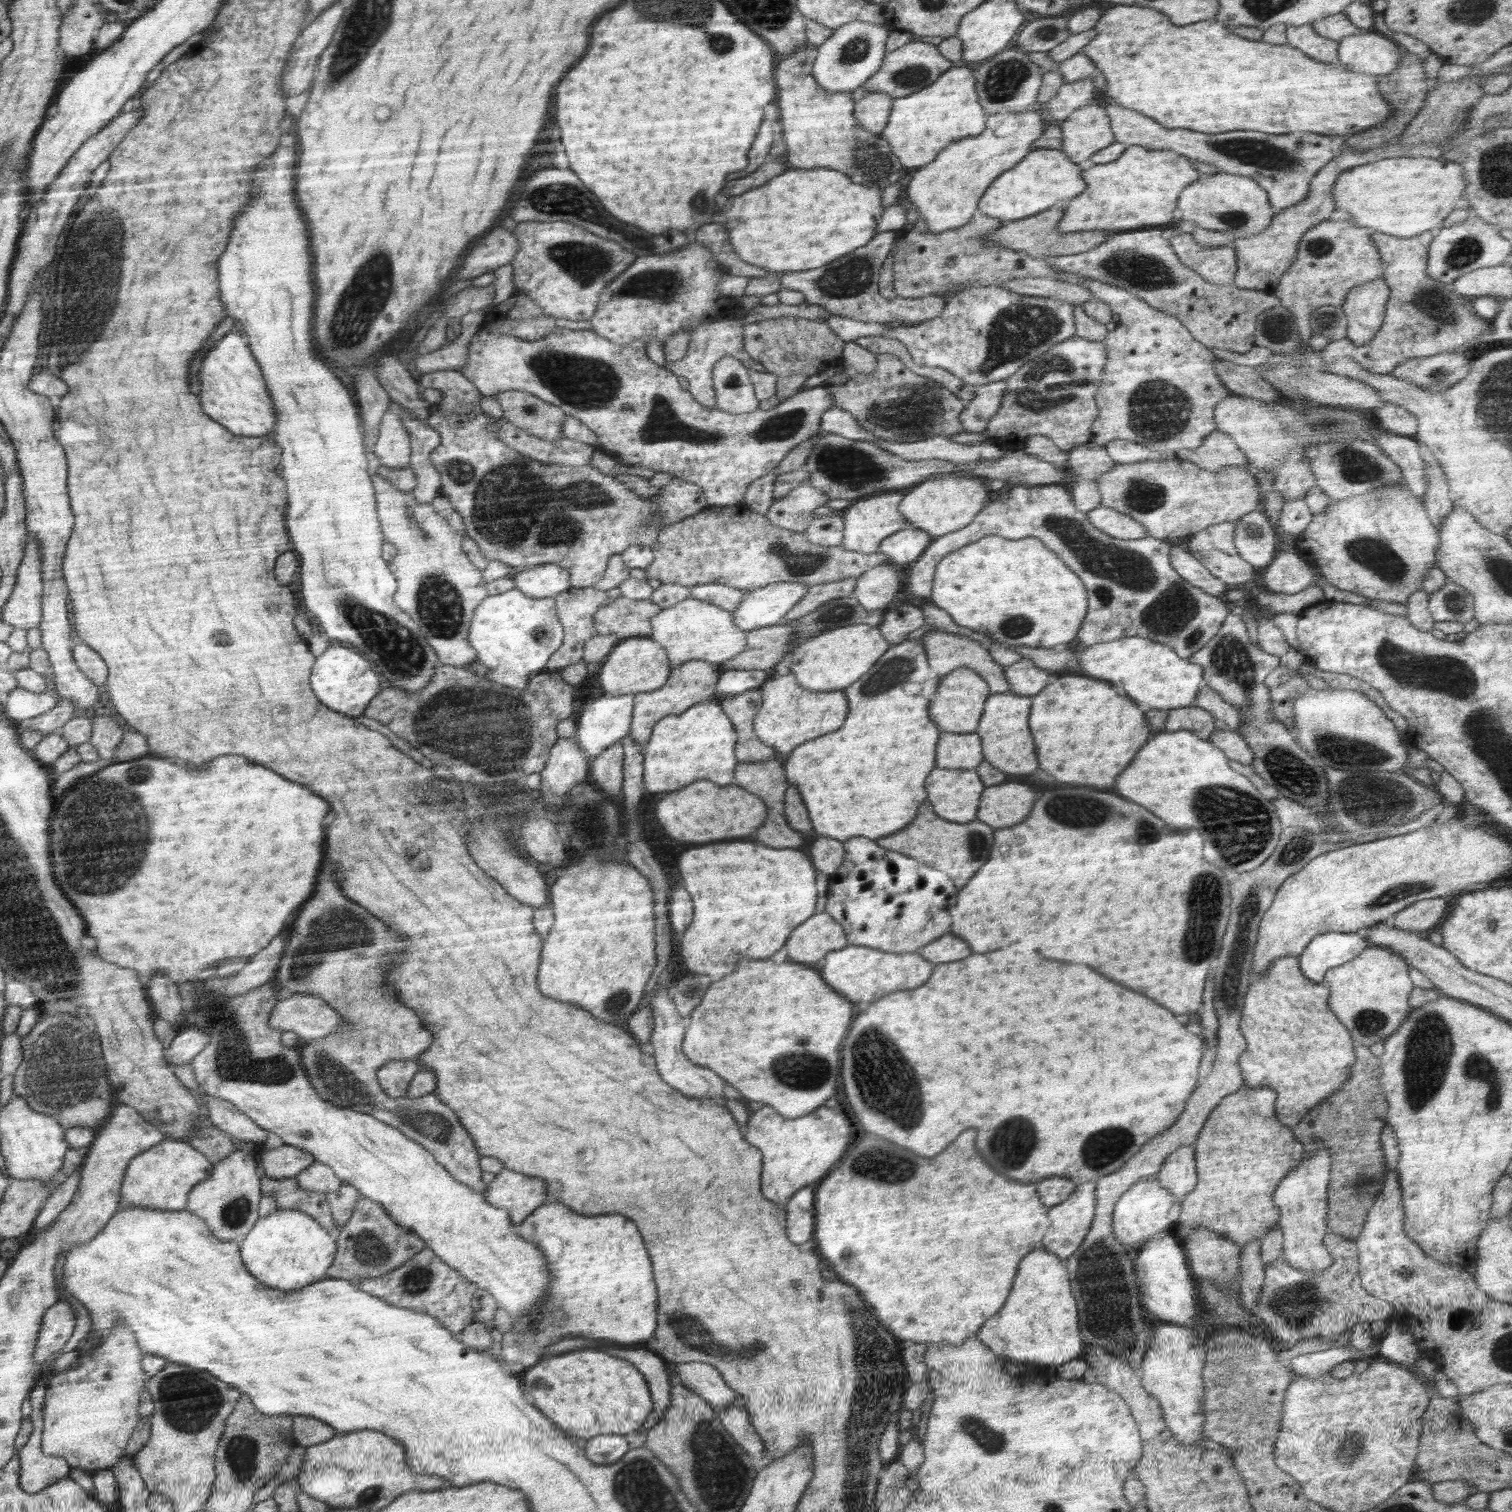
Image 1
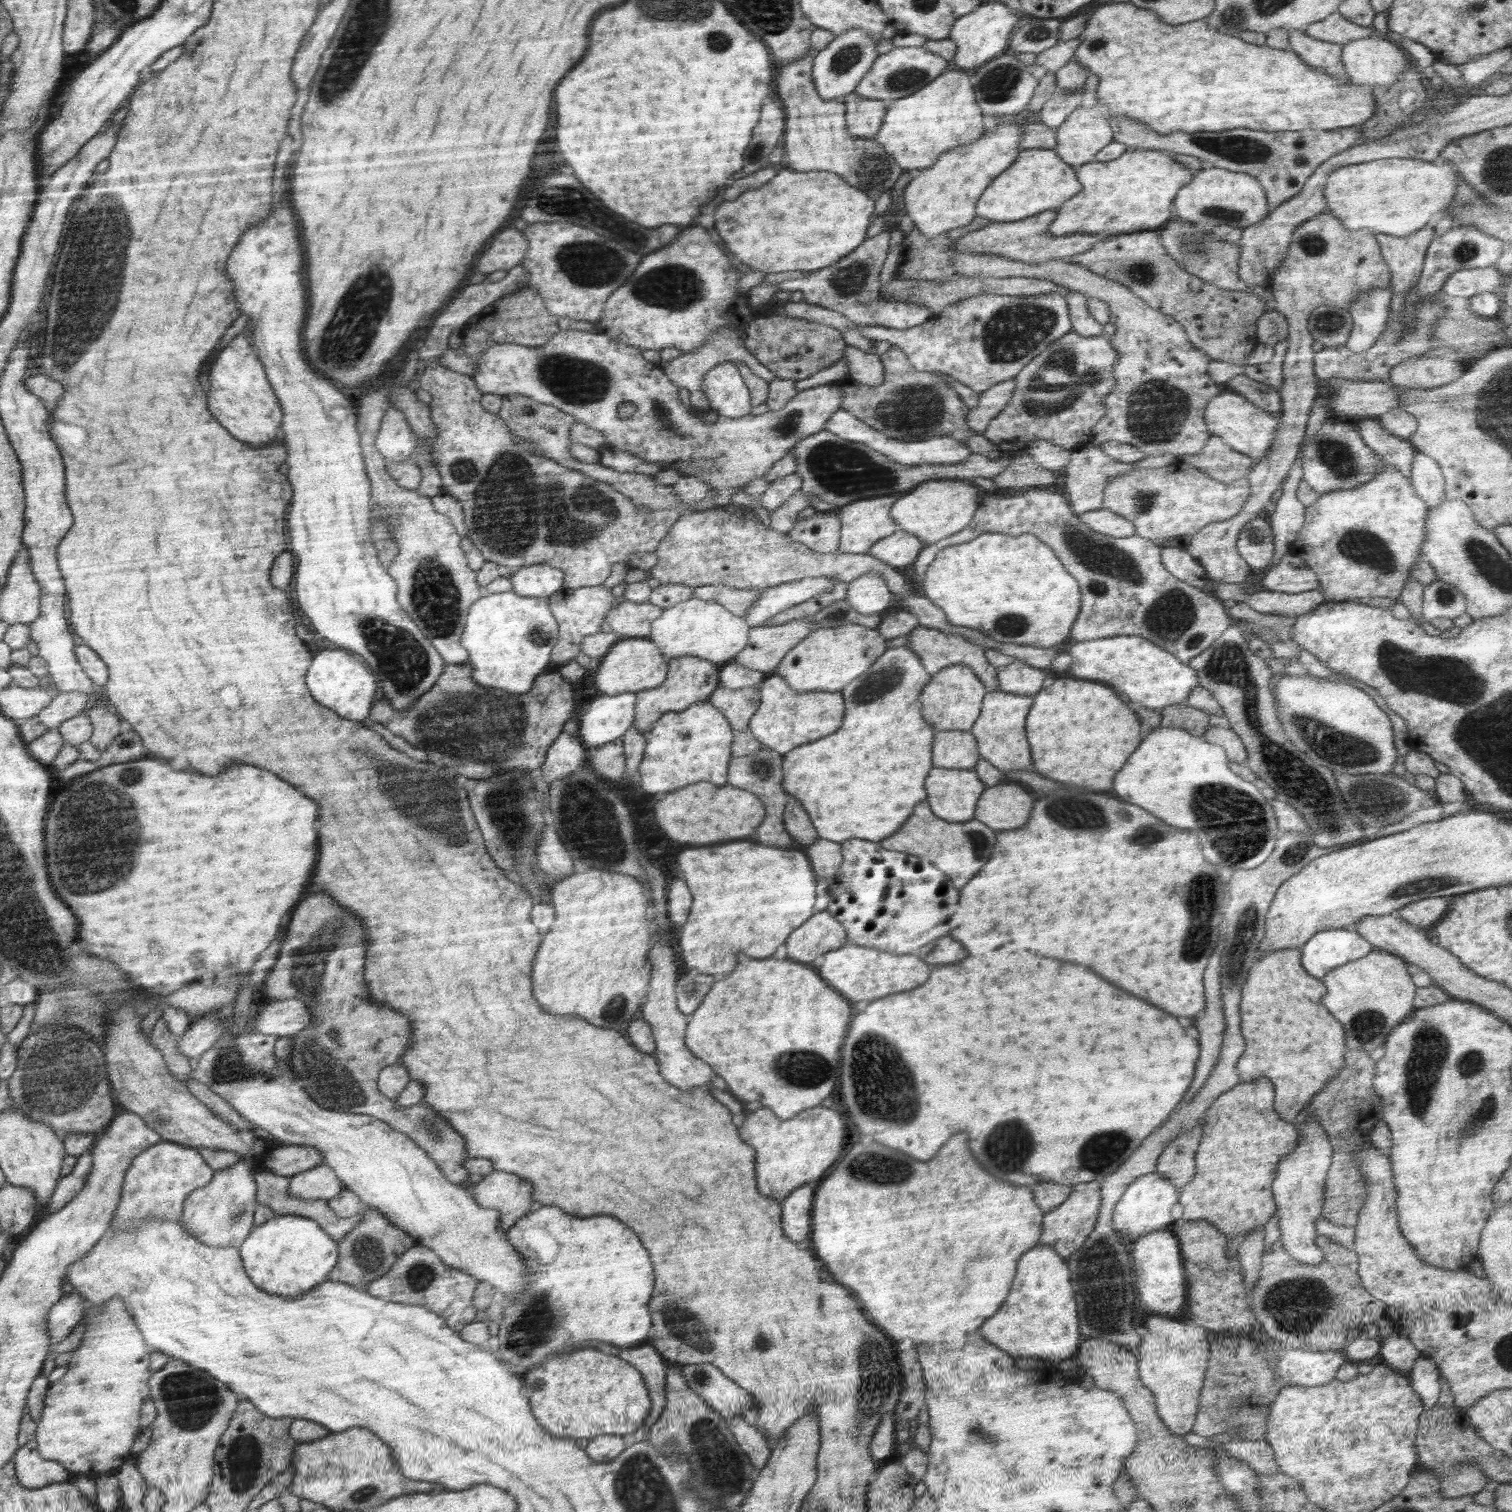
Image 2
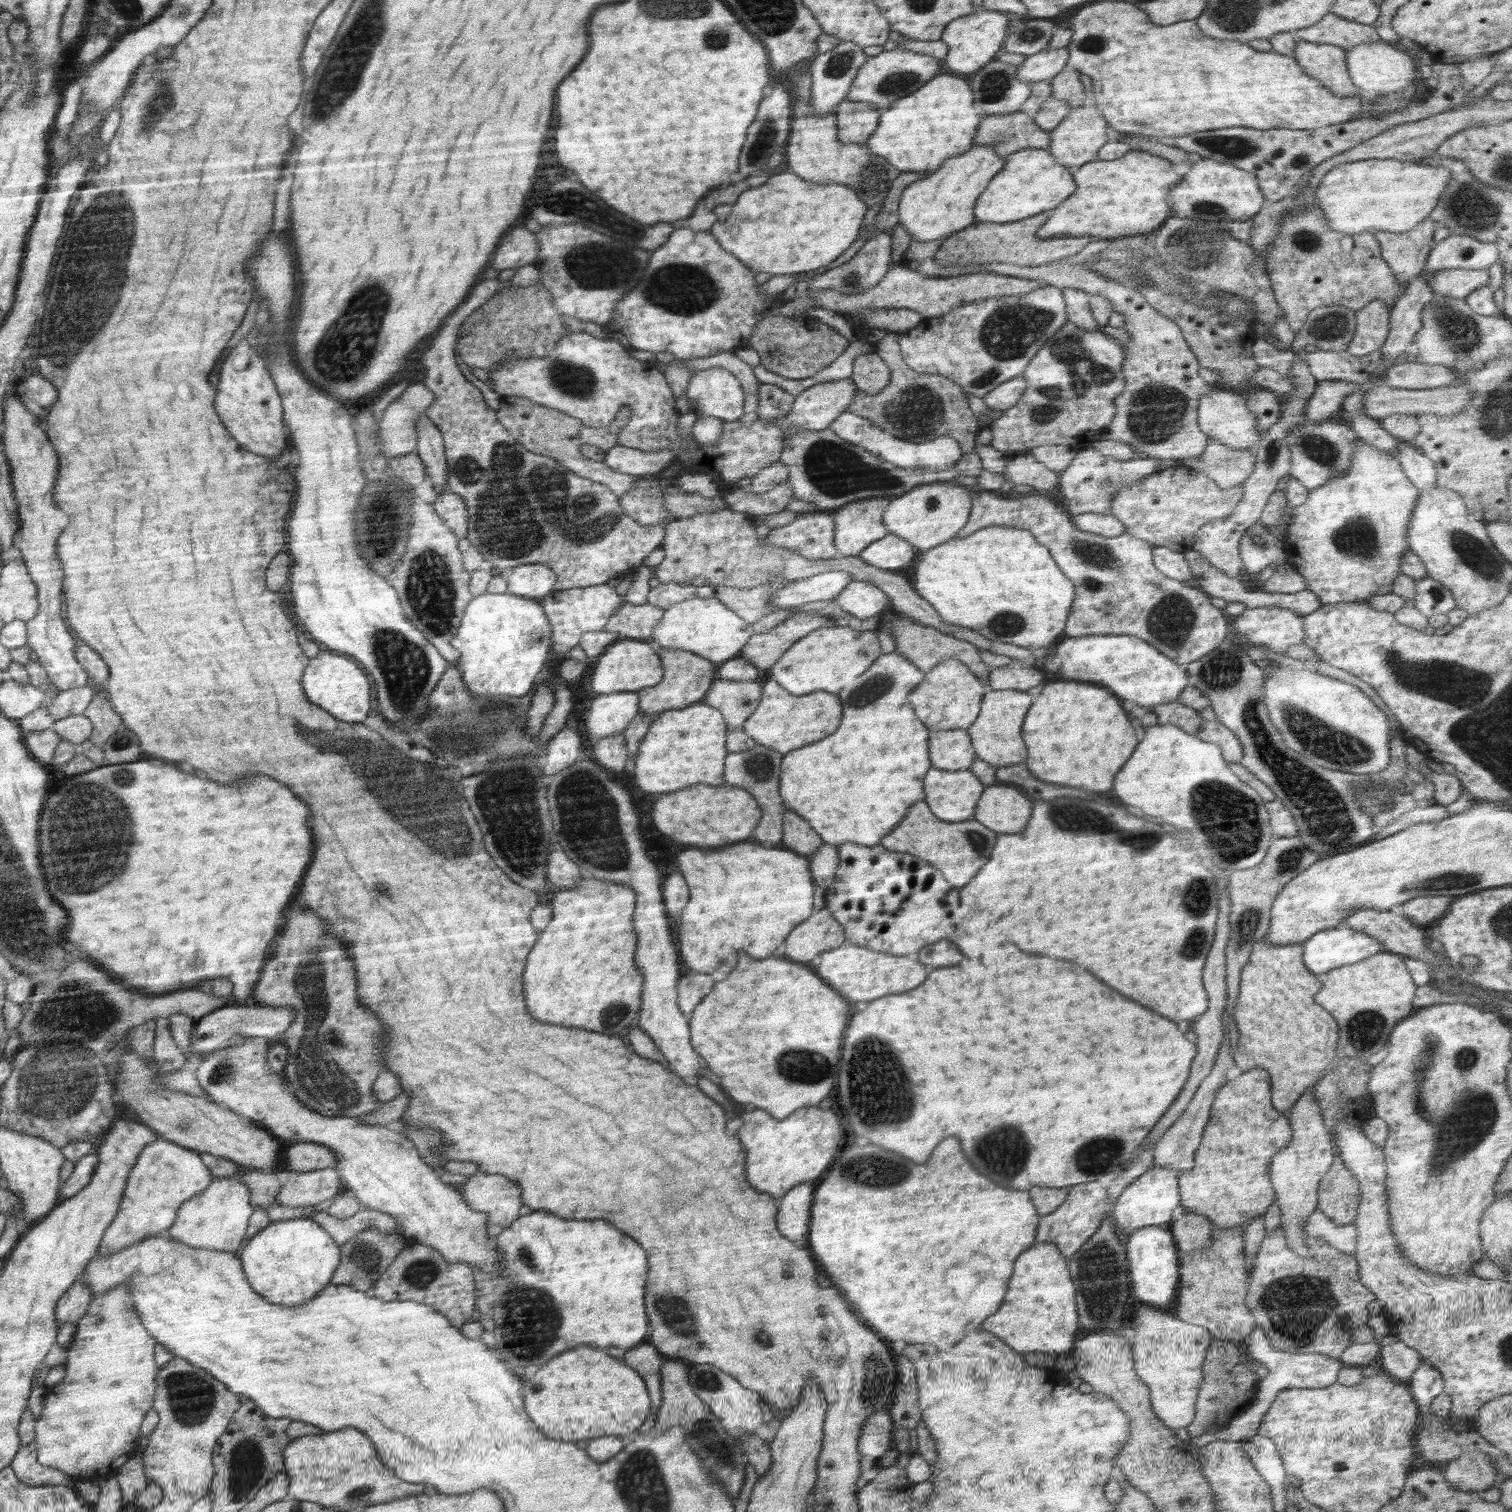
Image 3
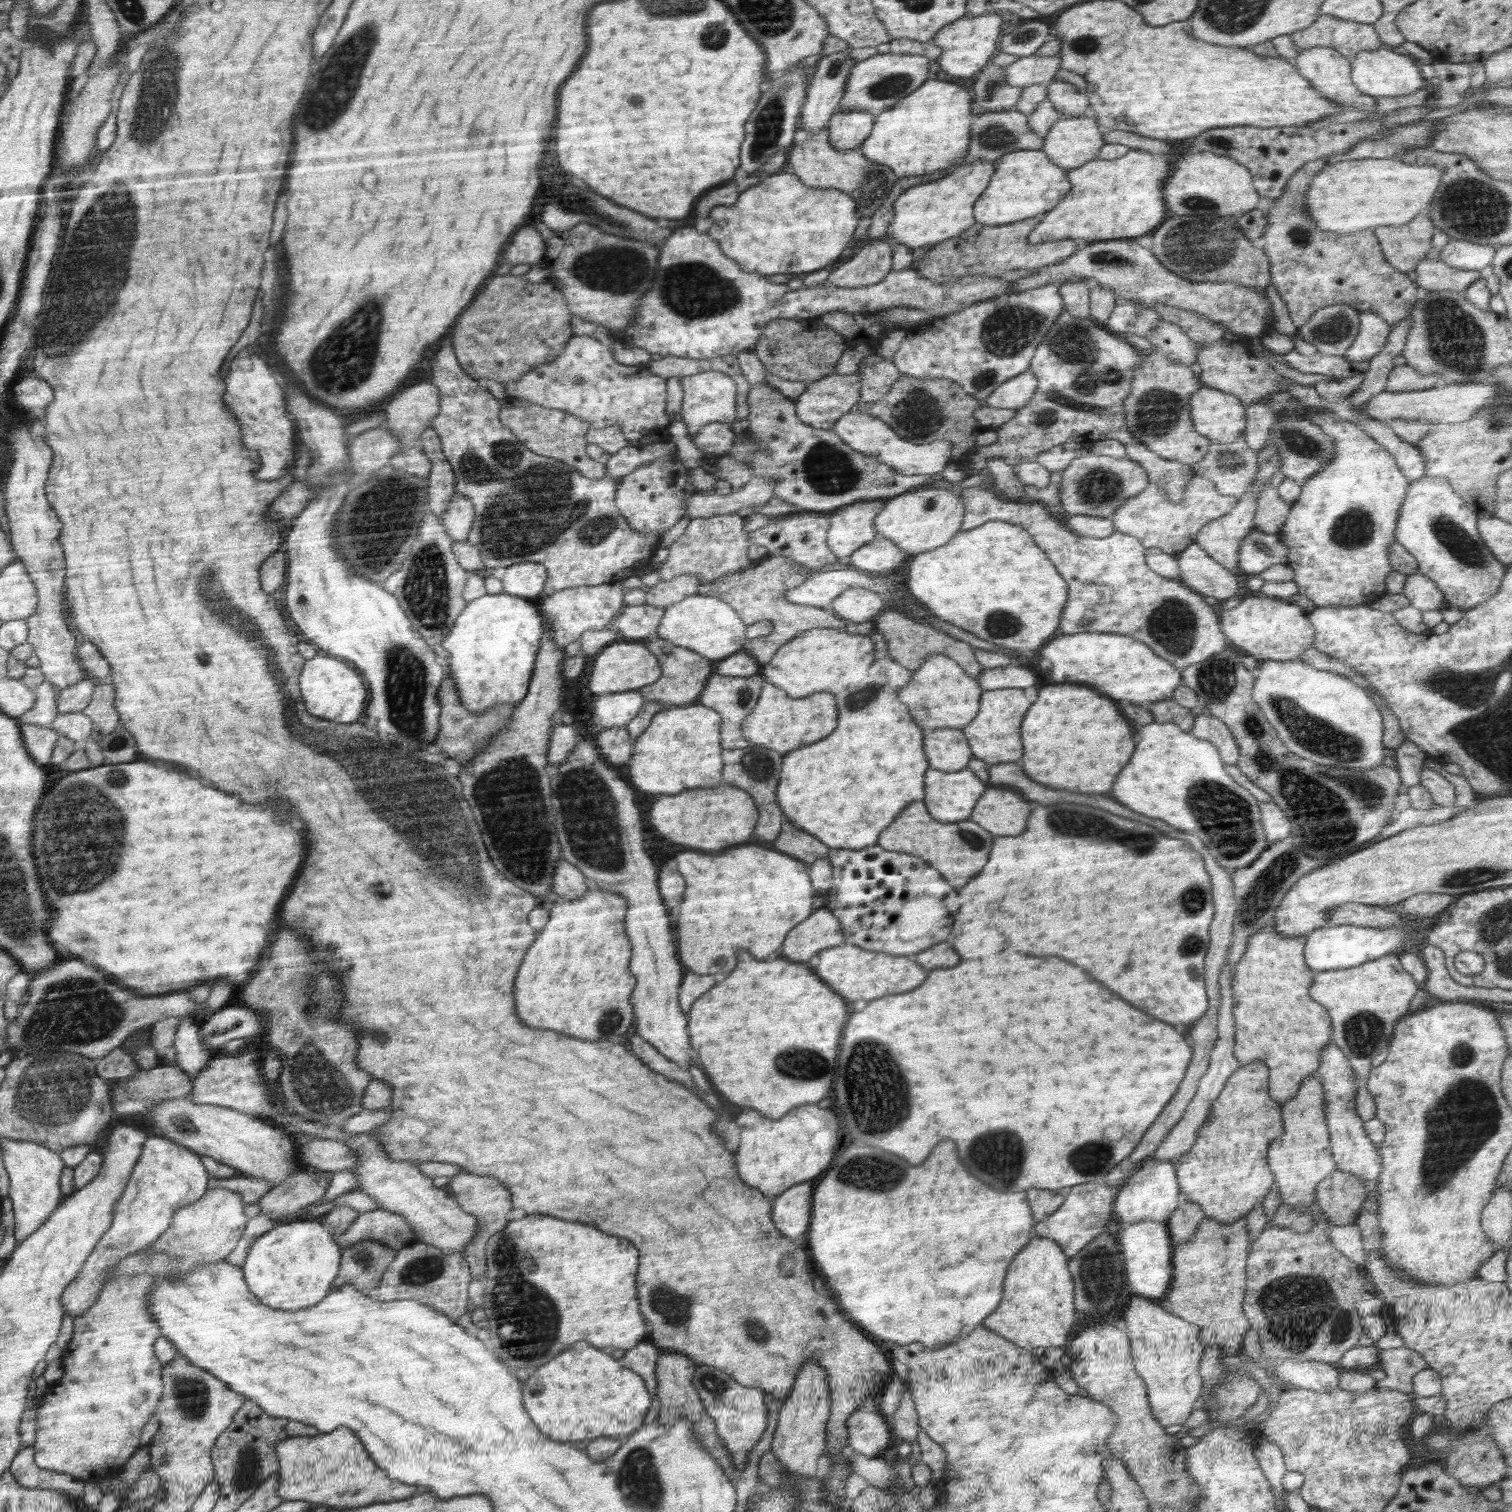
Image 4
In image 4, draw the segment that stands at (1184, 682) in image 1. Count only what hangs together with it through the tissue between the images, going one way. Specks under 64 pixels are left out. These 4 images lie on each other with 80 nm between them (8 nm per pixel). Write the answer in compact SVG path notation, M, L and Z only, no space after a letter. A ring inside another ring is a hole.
M1058 633L1034 654L1039 654L1043 662L1050 664L1046 674L1050 674L1056 684L1092 686L1110 698L1128 700L1134 704L1170 699L1183 680L1181 672L1175 666L1154 654L1143 642L1128 635Z

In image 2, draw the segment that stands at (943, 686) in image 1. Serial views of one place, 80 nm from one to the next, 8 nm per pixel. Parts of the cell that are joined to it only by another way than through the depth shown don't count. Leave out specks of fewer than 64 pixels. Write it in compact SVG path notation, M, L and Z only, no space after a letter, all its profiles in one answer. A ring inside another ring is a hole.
M954 665L943 668L931 676L931 681L922 689L919 699L920 714L938 731L970 731L981 711L983 698L990 692L986 685L965 665Z

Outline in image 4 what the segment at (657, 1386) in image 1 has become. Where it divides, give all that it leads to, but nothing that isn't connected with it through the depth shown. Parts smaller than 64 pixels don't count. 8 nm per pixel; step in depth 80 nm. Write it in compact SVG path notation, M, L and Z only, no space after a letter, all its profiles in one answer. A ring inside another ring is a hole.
M641 1342L626 1351L622 1357L624 1366L628 1366L645 1379L647 1389L652 1396L657 1392L655 1368L658 1354L660 1354L660 1350L652 1342Z

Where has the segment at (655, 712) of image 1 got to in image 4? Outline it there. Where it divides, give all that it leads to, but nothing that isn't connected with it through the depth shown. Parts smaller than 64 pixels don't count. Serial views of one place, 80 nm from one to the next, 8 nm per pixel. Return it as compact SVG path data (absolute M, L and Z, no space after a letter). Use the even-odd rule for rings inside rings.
M652 636L644 643L662 664L662 676L659 680L638 690L645 702L659 702L670 706L686 706L697 702L708 680L714 674L714 662L697 654L696 651L676 646L673 642L662 640L660 637Z

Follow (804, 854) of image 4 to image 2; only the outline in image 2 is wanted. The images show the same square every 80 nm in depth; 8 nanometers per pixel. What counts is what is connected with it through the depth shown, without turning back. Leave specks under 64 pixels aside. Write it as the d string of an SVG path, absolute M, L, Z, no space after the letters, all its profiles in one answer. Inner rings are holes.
M788 795L784 822L786 822L786 829L791 837L796 841L796 846L810 846L820 838L810 816L802 810L802 806L802 803Z

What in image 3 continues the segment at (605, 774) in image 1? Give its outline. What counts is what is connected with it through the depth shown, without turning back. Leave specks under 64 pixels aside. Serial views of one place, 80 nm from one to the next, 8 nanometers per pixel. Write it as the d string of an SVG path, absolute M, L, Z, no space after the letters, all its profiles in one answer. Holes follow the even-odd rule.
M612 734L594 741L596 762L607 771L620 772L629 759L625 736Z

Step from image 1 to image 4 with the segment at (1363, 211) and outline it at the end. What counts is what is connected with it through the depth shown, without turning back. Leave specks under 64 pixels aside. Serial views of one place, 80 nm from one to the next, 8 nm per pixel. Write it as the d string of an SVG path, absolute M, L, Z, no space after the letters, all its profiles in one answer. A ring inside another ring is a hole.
M1361 159L1326 165L1312 177L1305 196L1307 214L1323 231L1350 234L1376 227L1397 227L1408 224L1418 213L1426 211L1440 186L1443 172L1432 165L1413 165L1398 159Z

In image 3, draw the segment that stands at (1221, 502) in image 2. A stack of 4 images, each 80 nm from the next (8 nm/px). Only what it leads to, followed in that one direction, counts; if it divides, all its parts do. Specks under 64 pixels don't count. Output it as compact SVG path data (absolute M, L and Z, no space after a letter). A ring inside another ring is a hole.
M1177 465L1153 472L1128 488L1121 488L1112 499L1108 513L1124 525L1126 533L1153 547L1164 546L1183 553L1192 548L1194 536L1200 527L1233 513L1244 491L1241 484L1222 489L1204 473Z

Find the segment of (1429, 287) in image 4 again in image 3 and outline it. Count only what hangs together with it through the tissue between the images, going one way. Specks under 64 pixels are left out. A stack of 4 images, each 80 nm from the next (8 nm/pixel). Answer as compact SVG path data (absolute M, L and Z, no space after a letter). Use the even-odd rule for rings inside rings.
M1466 268L1446 269L1423 276L1424 284L1431 286L1434 293L1464 299L1481 286L1489 286L1487 269L1470 270Z

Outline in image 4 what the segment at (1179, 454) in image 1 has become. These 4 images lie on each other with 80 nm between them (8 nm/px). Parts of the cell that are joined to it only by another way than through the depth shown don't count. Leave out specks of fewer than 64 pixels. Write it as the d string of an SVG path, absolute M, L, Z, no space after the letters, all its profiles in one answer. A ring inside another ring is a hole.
M1240 435L1234 442L1211 442L1206 456L1192 466L1195 474L1207 478L1216 485L1216 490L1224 496L1235 496L1240 499L1249 492L1258 474L1257 453L1247 446L1245 435Z

